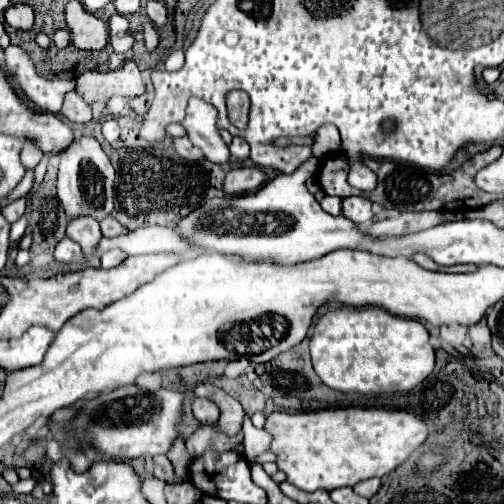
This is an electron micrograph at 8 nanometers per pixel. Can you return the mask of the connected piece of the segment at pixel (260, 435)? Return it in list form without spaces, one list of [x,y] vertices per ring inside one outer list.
[[[248,416],[244,418],[242,432],[244,432],[244,456],[246,458],[256,458],[256,456],[260,456],[260,454],[264,454],[264,452],[270,450],[272,434],[266,432],[266,430],[254,428]]]

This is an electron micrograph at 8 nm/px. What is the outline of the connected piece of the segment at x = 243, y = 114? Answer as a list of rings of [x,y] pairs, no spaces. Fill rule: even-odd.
[[[234,90],[228,94],[228,118],[230,122],[244,130],[248,126],[248,114],[250,114],[250,98],[246,92]]]

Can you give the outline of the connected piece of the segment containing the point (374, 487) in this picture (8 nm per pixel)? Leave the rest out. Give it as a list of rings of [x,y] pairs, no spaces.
[[[368,478],[354,486],[354,490],[364,498],[372,498],[378,492],[378,488],[380,488],[380,478]]]

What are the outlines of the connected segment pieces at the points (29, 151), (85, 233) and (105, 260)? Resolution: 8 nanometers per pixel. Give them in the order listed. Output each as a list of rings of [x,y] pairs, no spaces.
[[[26,142],[24,144],[24,150],[22,150],[22,164],[26,168],[34,168],[40,162],[40,158],[42,158],[40,148],[34,142]]]
[[[92,216],[70,218],[68,228],[66,228],[66,236],[76,240],[82,246],[82,252],[92,252],[92,248],[96,248],[98,240],[102,238],[98,220]]]
[[[110,250],[102,256],[102,268],[112,268],[112,266],[118,266],[122,260],[126,258],[126,254],[122,250]]]

